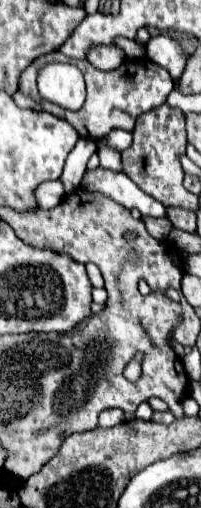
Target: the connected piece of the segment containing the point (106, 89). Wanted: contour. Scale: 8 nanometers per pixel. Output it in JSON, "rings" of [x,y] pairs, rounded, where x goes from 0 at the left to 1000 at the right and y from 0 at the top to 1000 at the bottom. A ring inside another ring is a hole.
{"rings":[[[254,102],[254,106],[194,110],[184,118],[164,118],[164,126],[144,126],[144,134],[124,134],[124,142],[95,154],[95,177],[104,181],[124,181],[164,197],[184,197],[214,209],[224,220],[254,220],[254,224],[353,240],[353,248],[383,256],[383,264],[403,272],[453,272],[453,276],[512,272],[562,252],[612,252],[612,256],[652,260],[682,228],[701,228],[731,217],[761,217],[761,213],[801,209],[831,197],[861,169],[871,165],[861,165],[861,154],[841,150],[841,142],[821,142],[821,134],[801,134],[791,126],[761,126],[751,118],[721,118],[721,114],[682,114],[682,118],[632,114],[622,126],[602,126],[602,134],[512,142],[512,138],[483,138],[473,130],[453,130],[433,118],[363,118],[363,114],[343,114],[303,102]],[[244,122],[353,122],[413,142],[423,165],[433,165],[433,197],[403,209],[403,217],[353,220],[353,217],[323,217],[323,213],[303,213],[264,201],[214,197],[194,189],[194,181],[184,181],[184,142],[194,142],[204,130],[224,130]],[[652,209],[662,209],[662,220],[652,220]]]}

